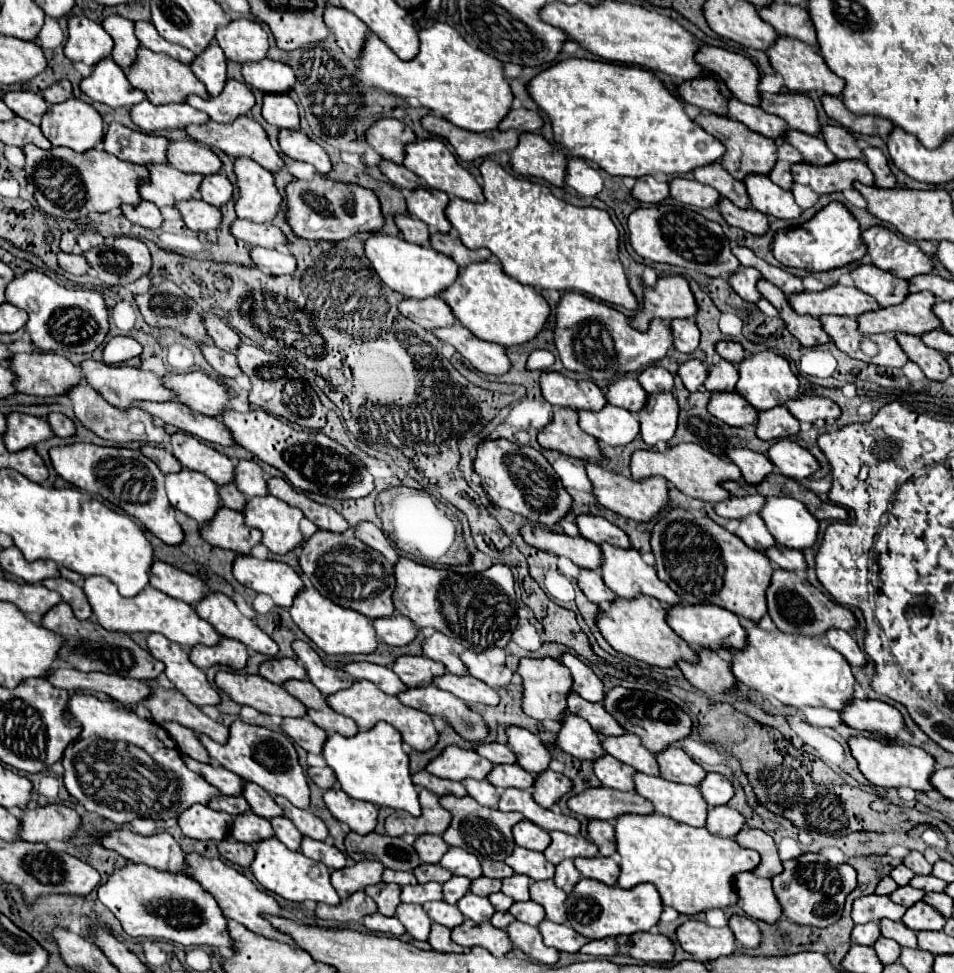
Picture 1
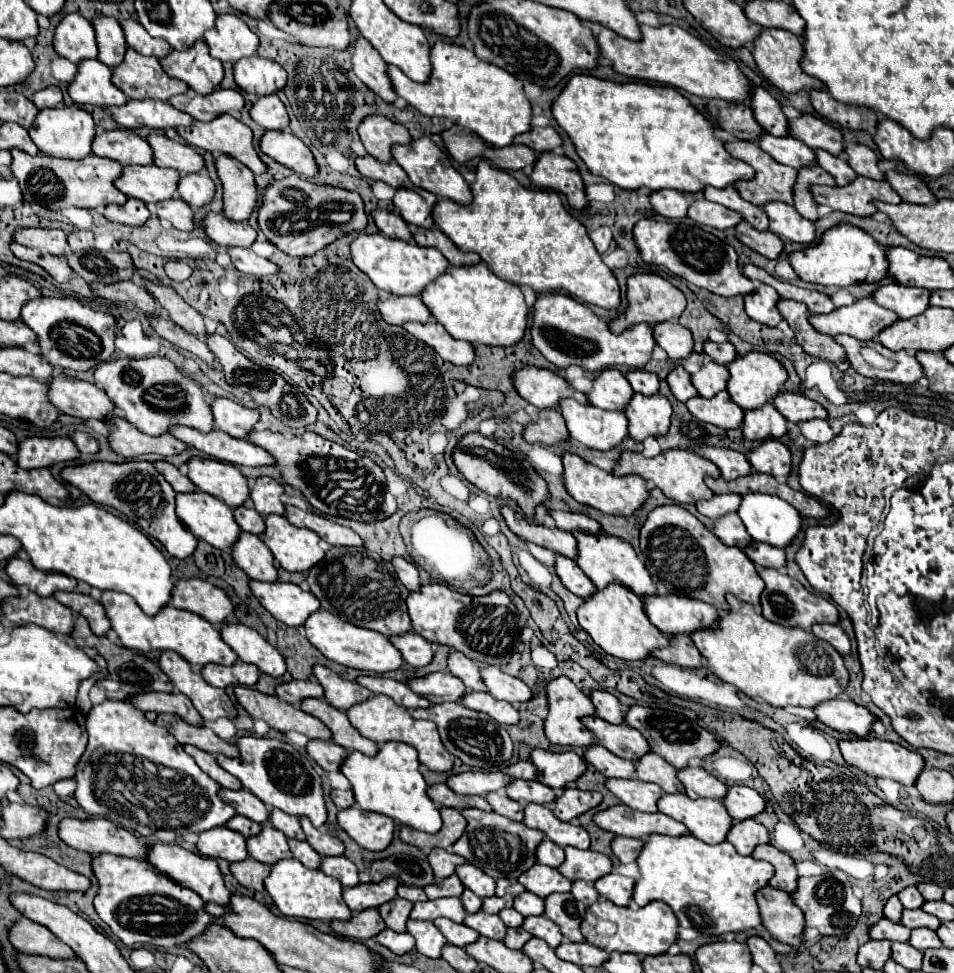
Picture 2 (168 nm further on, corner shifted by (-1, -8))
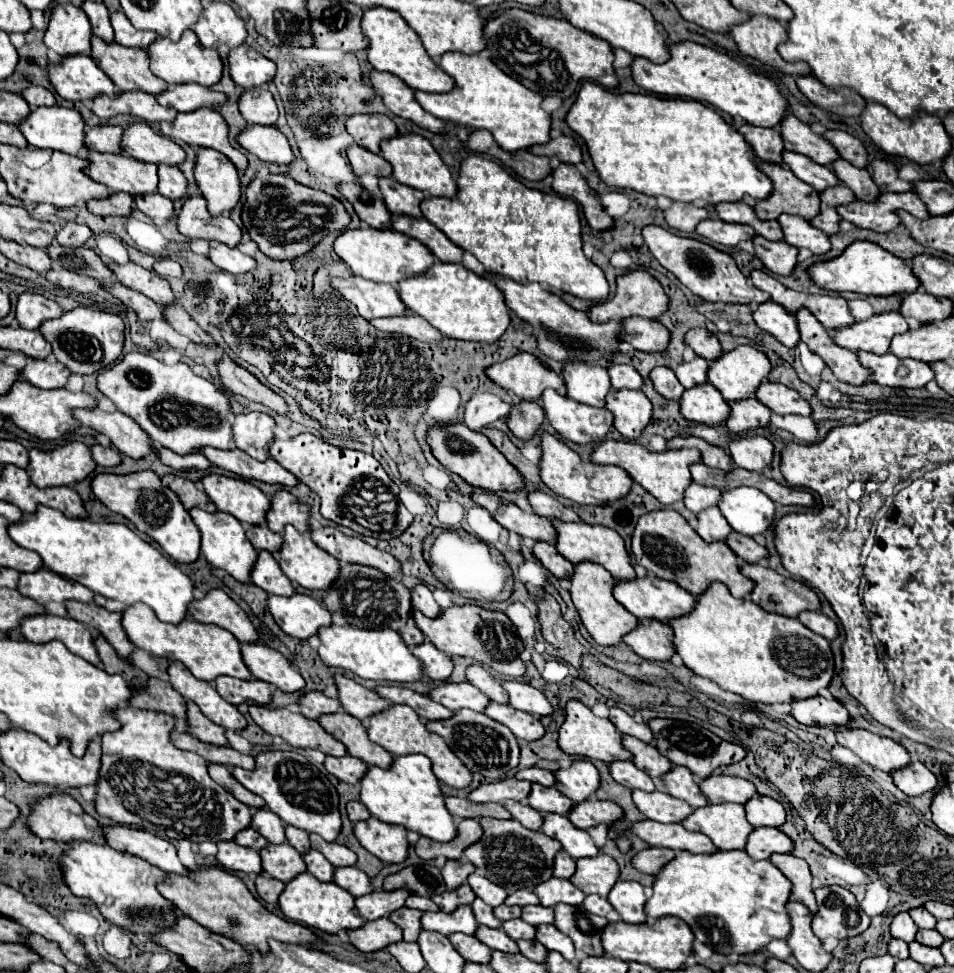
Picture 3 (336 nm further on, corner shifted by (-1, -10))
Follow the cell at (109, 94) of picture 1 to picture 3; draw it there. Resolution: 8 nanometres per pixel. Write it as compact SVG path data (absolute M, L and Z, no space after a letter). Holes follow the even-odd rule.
M66 56L62 64L58 64L56 68L48 70L48 78L54 84L56 92L64 98L64 100L72 100L72 102L92 102L96 96L110 96L116 98L116 86L112 84L112 80L96 66L96 62L90 56Z

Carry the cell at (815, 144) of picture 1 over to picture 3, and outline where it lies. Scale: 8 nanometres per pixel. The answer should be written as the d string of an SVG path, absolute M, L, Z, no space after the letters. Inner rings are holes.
M838 158L830 164L832 172L838 176L838 180L848 186L856 198L860 200L872 200L872 196L876 196L876 192L880 192L876 188L876 184L870 178L870 172L866 168L856 168L850 162Z

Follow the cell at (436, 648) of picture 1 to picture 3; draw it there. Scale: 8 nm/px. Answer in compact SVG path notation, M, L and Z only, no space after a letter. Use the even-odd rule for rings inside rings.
M482 664L468 666L466 668L466 680L470 684L474 684L478 690L482 690L490 700L500 702L500 704L506 704L508 702L508 694L500 686L500 680L496 680Z

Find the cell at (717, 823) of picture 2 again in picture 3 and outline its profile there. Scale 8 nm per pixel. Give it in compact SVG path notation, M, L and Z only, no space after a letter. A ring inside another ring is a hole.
M716 804L716 806L702 806L692 810L690 816L686 816L680 822L686 830L694 830L694 832L702 832L706 834L712 844L720 850L736 850L736 848L744 848L744 840L748 836L748 832L752 832L752 826L748 824L746 816L744 816L744 806L742 804Z

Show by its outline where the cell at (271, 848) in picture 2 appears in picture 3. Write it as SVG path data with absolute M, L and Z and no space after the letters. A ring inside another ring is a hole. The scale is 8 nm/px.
M288 842L268 844L260 850L260 856L264 872L282 882L292 880L292 876L306 870L302 854L296 848L292 848Z

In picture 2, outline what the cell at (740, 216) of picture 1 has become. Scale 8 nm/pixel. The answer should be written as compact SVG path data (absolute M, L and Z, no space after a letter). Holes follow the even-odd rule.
M744 220L736 226L736 238L742 244L746 244L748 248L752 248L754 252L758 252L770 260L776 260L784 250L784 242L776 234L772 234L770 230L766 230L766 232L752 230L752 226L748 226L748 222L744 222Z

